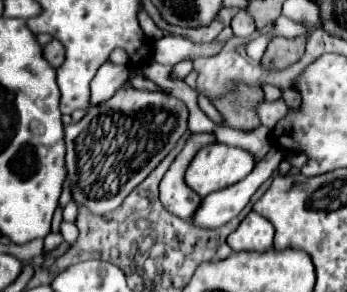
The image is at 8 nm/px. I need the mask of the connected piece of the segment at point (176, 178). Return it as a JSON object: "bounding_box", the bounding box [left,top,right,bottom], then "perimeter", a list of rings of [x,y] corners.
{"bounding_box":[159,134,215,220],"perimeter":[[[191,134],[183,146],[183,150],[177,154],[177,158],[173,160],[171,168],[167,170],[167,174],[163,176],[161,184],[159,184],[159,198],[161,204],[165,206],[167,212],[175,214],[177,218],[183,220],[191,220],[193,212],[199,206],[199,196],[185,184],[183,176],[185,170],[189,166],[189,162],[193,160],[193,156],[197,154],[199,148],[203,148],[205,144],[211,144],[215,140],[213,134]]]}

